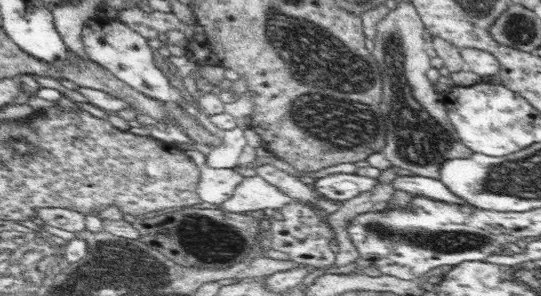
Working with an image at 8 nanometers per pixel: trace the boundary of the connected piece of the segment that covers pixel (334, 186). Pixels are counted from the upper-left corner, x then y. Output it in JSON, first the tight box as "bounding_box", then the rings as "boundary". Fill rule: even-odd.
{"bounding_box":[315,173,377,201],"boundary":[[[335,173],[315,181],[315,190],[325,198],[334,201],[347,201],[351,198],[360,198],[360,194],[368,193],[377,185],[377,178],[360,175]]]}

